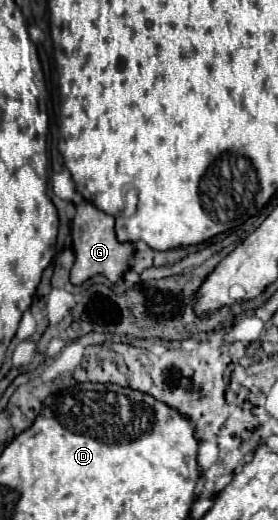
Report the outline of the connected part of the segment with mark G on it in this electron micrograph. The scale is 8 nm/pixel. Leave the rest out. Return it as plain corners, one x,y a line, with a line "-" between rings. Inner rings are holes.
80,201
76,205
76,215
72,219
72,241
74,241
74,253
76,263
70,273
70,281
74,285
84,283
92,275
104,275
112,283
116,283
130,267
130,259
134,255
132,243
120,243
114,235
114,217
94,207
90,201

